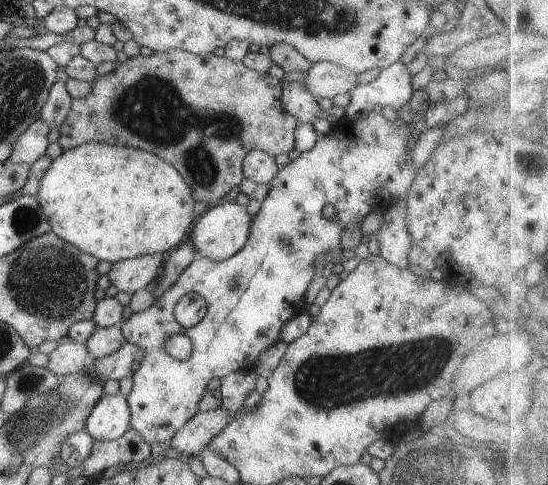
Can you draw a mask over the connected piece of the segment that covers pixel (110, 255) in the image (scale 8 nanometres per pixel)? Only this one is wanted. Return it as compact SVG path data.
M90 142L79 145L52 160L39 182L36 195L51 230L98 261L111 264L143 255L163 254L187 242L193 219L195 200L191 187L180 172L156 154L133 147Z

